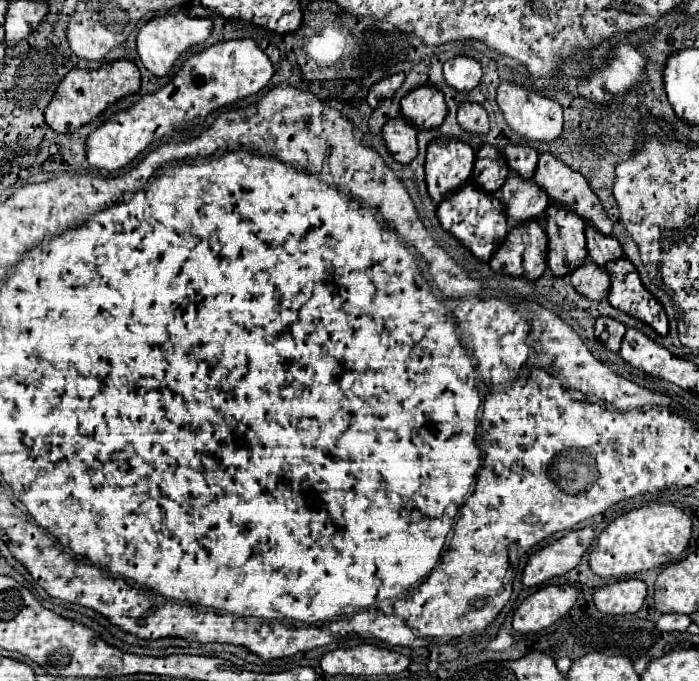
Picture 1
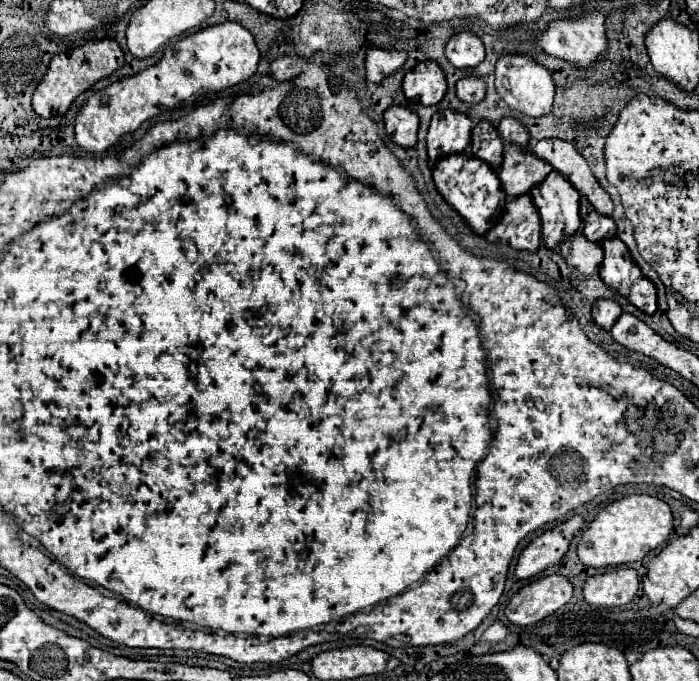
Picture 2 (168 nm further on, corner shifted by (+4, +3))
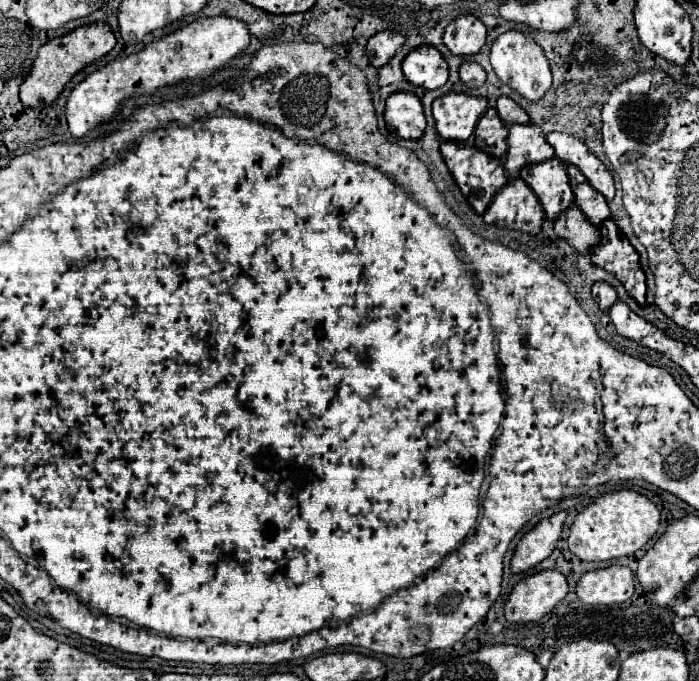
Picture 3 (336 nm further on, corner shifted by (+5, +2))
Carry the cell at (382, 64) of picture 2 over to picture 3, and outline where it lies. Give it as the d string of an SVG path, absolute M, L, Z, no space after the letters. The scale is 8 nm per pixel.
M380 32L380 34L372 36L372 38L368 40L368 46L366 46L370 64L372 64L374 68L386 66L386 64L392 60L392 56L396 54L396 50L402 48L402 44L404 44L404 36L400 36L400 34Z

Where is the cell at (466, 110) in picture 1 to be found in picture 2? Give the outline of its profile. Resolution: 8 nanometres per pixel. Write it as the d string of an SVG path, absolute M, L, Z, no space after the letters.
M467 75L467 77L461 77L457 81L457 97L463 101L463 103L481 103L483 97L485 97L485 91L487 91L487 85L481 77L473 77L473 75Z

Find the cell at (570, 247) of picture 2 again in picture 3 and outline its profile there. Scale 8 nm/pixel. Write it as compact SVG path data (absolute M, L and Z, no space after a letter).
M572 206L562 214L558 220L554 220L554 230L558 236L562 236L576 252L590 252L600 242L600 230L586 222L584 214Z

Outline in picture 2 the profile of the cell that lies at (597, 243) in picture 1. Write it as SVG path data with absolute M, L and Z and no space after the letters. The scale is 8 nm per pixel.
M581 197L581 221L583 221L583 235L591 241L603 241L615 235L617 227L615 221L607 215L599 215L587 199Z

